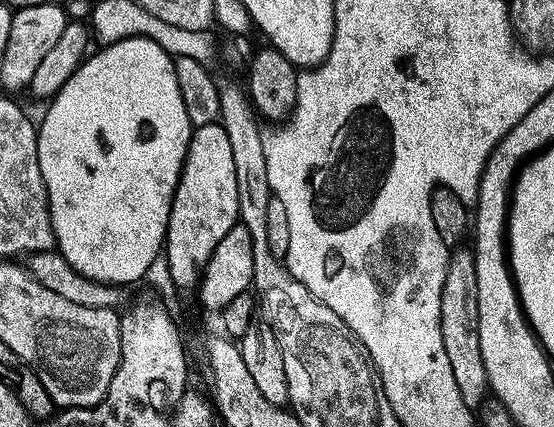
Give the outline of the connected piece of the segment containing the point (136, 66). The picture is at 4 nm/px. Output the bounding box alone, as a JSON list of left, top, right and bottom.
[36,37,193,287]

